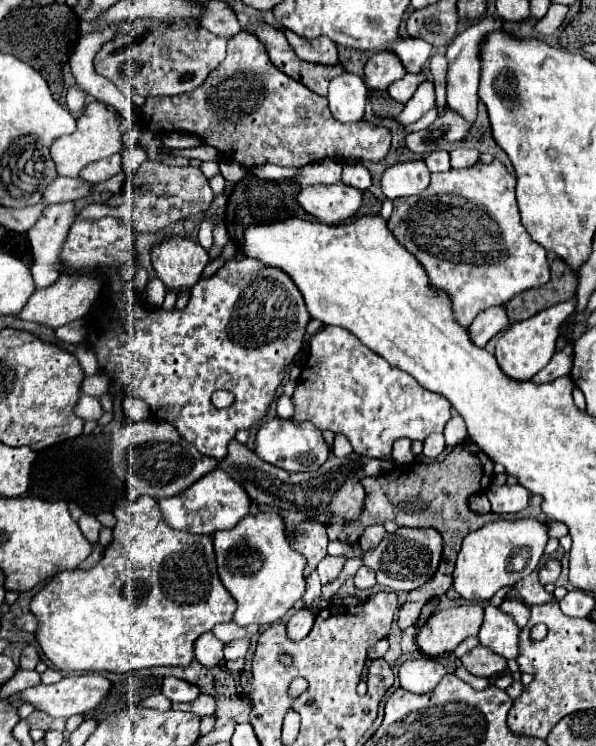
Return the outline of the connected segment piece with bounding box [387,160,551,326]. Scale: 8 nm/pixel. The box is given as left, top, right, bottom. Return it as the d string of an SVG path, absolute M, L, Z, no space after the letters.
M497 160L491 164L477 162L463 170L431 174L431 184L423 194L393 200L393 214L387 224L393 236L425 266L431 282L439 290L445 288L451 294L455 318L459 318L463 326L469 326L485 308L507 304L515 294L543 286L551 278L545 250L531 240L521 224L515 200L515 178Z

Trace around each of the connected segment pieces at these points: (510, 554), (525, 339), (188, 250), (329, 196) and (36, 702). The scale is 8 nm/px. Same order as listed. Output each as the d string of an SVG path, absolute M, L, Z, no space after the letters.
M533 518L495 520L475 532L469 532L463 538L463 546L457 554L453 588L465 600L475 600L475 602L491 600L501 588L513 586L519 578L525 578L537 568L545 552L547 540L549 540L549 526Z
M567 300L563 304L551 306L527 320L511 324L497 340L495 346L495 358L505 374L509 374L515 380L531 380L541 368L545 368L555 354L555 342L559 336L561 324L567 320L569 314L575 312L575 300Z
M171 238L151 252L157 278L169 292L189 292L201 280L203 268L209 262L209 254L193 240Z
M343 182L333 186L309 186L297 196L301 208L323 224L341 224L357 214L363 204L363 192Z
M83 674L83 676L67 676L57 684L37 684L33 688L27 688L19 694L23 702L29 702L35 706L35 710L45 712L53 718L69 718L73 714L85 714L87 710L95 708L109 692L111 682L101 674Z

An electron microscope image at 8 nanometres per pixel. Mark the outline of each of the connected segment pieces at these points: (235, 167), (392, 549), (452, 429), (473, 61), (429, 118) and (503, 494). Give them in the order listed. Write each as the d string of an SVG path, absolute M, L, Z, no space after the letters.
M221 160L219 162L219 168L221 168L221 174L223 174L225 182L239 182L245 176L245 172L247 172L237 162L227 162L227 160Z
M397 528L393 534L385 534L379 546L363 552L359 544L348 546L339 539L329 541L327 553L331 556L343 558L361 558L365 566L373 568L377 574L377 584L391 588L393 592L411 592L423 586L437 570L441 560L441 534L435 528Z
M455 414L455 416L447 422L447 426L445 426L445 430L443 430L443 436L445 436L445 444L447 444L447 446L457 446L457 444L461 444L461 442L467 438L465 422L463 422L463 418L461 418L459 414Z
M485 16L481 18L477 24L469 26L465 32L457 34L457 38L453 38L453 42L447 46L445 56L449 62L449 70L447 70L447 106L453 108L455 112L459 112L467 122L473 122L477 118L477 86L479 86L479 74L481 74L481 48L483 48L483 40L487 38L487 34L493 32L501 32L503 30L503 20L495 18L495 16Z
M434 106L430 111L422 116L417 122L405 126L405 131L407 134L411 132L417 132L419 130L425 130L428 128L438 117L437 107Z
M515 484L515 486L489 486L487 488L487 498L491 502L491 510L495 514L515 514L527 508L527 500L529 500L529 492Z

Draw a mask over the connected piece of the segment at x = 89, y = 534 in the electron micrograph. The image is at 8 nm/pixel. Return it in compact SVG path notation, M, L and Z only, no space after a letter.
M83 514L83 516L79 518L79 528L81 528L83 536L85 536L91 544L97 542L97 536L99 536L99 522L97 522L95 516Z

